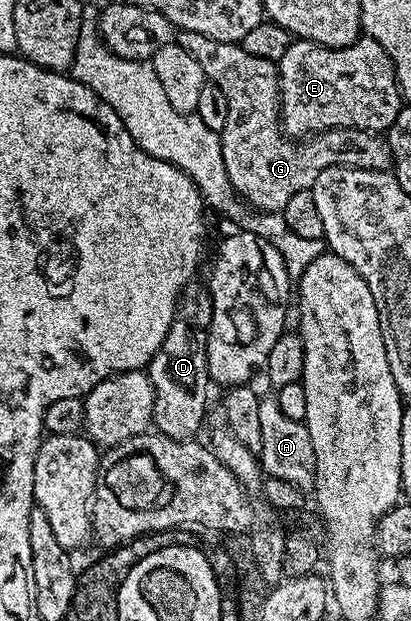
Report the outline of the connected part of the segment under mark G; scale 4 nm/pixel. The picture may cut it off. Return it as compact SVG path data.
M177 30L174 39L175 42L180 44L182 49L186 49L191 53L194 57L194 61L198 61L198 65L202 65L202 73L204 74L205 80L214 85L218 85L218 89L222 89L222 94L226 96L226 125L220 132L218 132L220 136L220 144L222 145L222 161L226 161L226 173L230 173L230 185L236 191L236 194L248 204L249 208L258 211L283 212L286 201L290 201L290 197L294 197L294 193L311 189L314 185L314 181L318 177L318 173L327 167L357 167L358 169L370 169L371 171L393 170L392 150L390 149L387 138L380 133L360 131L357 127L333 127L329 130L313 134L311 137L305 138L303 141L297 141L295 138L285 135L284 128L280 122L280 73L277 64L266 61L262 57L254 57L254 53L246 53L246 49L241 44L214 41L214 37L205 37L203 33Z

